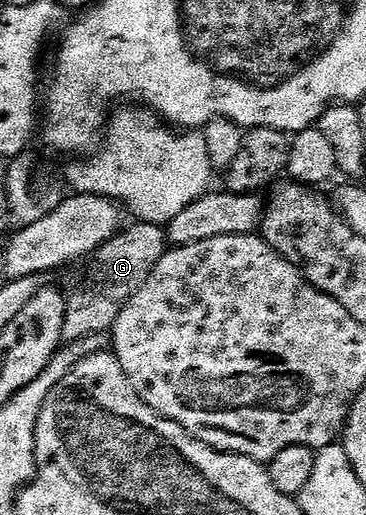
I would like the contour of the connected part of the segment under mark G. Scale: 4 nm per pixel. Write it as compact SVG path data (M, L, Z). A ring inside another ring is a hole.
M135 221L131 225L121 229L103 248L94 253L92 257L94 265L91 266L86 281L74 293L69 293L62 327L63 341L69 342L85 336L109 333L120 310L147 281L152 269L168 250L163 225L142 221Z

